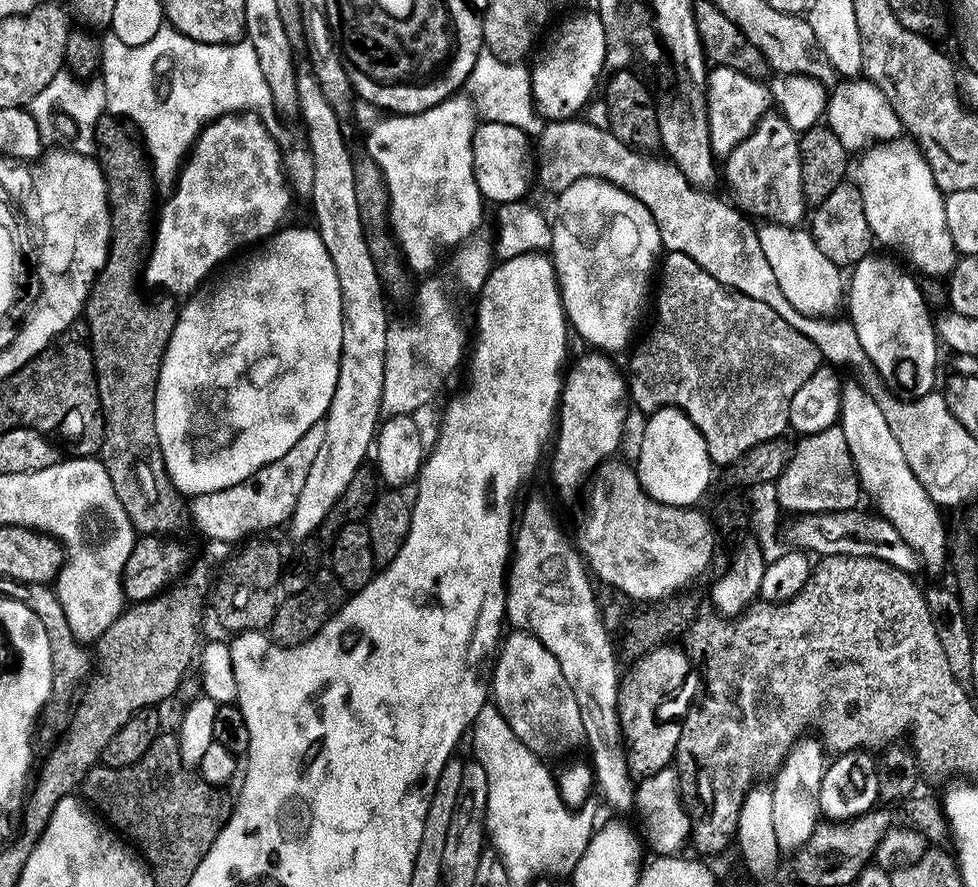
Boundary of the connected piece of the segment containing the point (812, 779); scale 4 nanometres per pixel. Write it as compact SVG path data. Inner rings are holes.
M801 737L792 745L792 751L784 758L777 769L776 782L772 784L774 794L774 830L781 851L795 852L813 836L820 823L821 784L827 771L828 758L825 758L825 745L821 739Z

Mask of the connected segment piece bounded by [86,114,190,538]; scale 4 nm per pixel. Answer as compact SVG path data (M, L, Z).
M111 114L102 117L96 127L94 153L108 187L108 211L112 219L108 260L86 305L88 339L104 411L102 462L110 474L110 482L114 482L114 494L118 494L118 502L122 502L122 510L126 510L137 533L141 537L172 538L175 532L183 530L184 519L185 522L189 519L190 512L185 497L168 476L158 442L156 391L162 362L176 329L178 308L168 298L147 304L136 289L136 279L139 276L141 279L142 261L154 232L158 188L141 145L135 139L132 141L120 124Z

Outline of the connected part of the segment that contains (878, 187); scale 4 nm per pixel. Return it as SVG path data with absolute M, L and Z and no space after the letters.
M870 156L860 164L858 187L866 206L866 222L870 222L870 230L879 243L881 240L886 247L901 252L928 276L952 275L958 253L946 226L946 196L934 182L923 156Z

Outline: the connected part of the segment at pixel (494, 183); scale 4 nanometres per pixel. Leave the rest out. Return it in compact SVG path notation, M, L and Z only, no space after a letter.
M485 123L476 129L475 180L485 201L496 206L525 201L531 184L536 180L536 162L531 137L514 126Z

